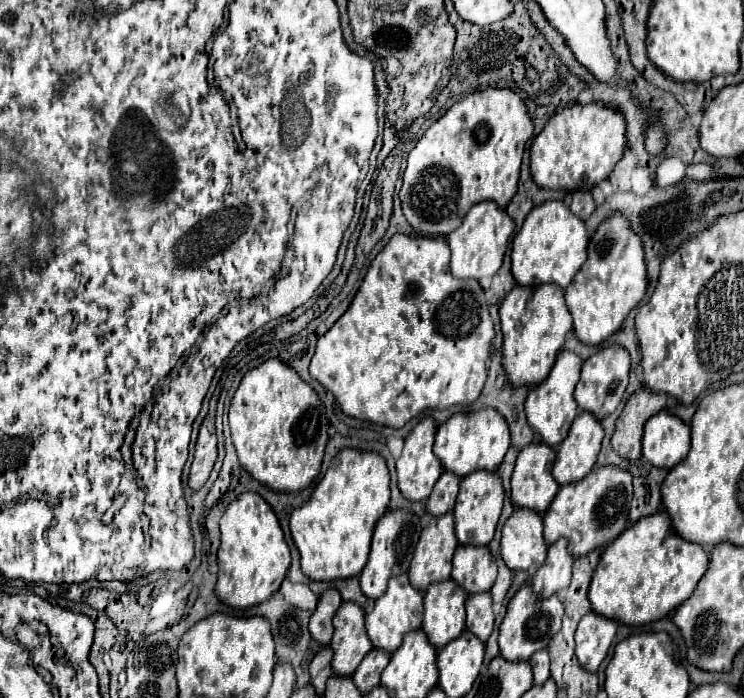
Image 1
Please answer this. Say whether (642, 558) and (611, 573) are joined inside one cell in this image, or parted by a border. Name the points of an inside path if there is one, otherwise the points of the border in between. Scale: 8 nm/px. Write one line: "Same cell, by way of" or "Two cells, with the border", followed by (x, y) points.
Same cell, by way of (625, 565)

